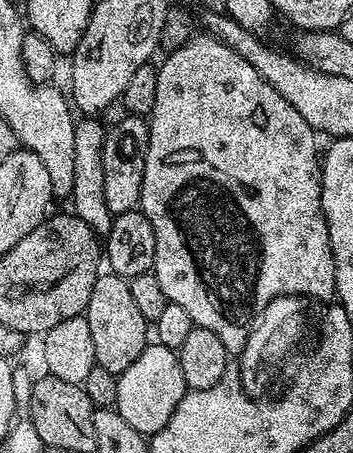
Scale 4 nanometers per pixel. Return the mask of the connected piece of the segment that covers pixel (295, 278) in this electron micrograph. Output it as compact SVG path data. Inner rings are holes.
M194 34L190 40L183 46L179 46L179 50L168 53L164 58L165 61L159 64L157 68L157 81L155 82L155 106L153 111L147 117L149 126L149 144L145 147L145 165L143 166L143 190L141 191L140 211L145 213L145 217L151 222L151 230L155 230L155 262L153 263L153 273L159 278L159 286L163 286L163 294L167 294L167 298L171 304L175 306L183 306L183 310L187 310L187 314L191 314L194 325L203 330L211 330L211 334L219 337L219 342L223 342L223 346L228 350L230 357L237 358L247 344L250 329L253 328L255 321L261 316L264 308L272 299L285 295L297 295L314 300L332 301L337 295L337 279L335 278L335 258L331 250L331 242L329 241L329 227L325 221L325 211L321 205L321 160L319 159L319 148L317 152L318 133L307 124L302 114L299 114L287 99L275 90L275 86L271 86L267 82L267 78L263 78L263 74L259 74L259 70L255 70L255 66L251 66L251 62L247 62L247 58L241 58L239 54L227 46L216 36L212 34Z

